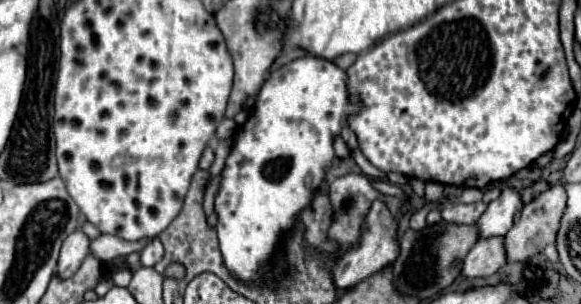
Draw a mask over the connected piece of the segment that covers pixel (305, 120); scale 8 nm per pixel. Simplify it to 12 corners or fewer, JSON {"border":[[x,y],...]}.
{"border":[[324,58],[280,66],[216,196],[226,268],[262,282],[354,112]]}

